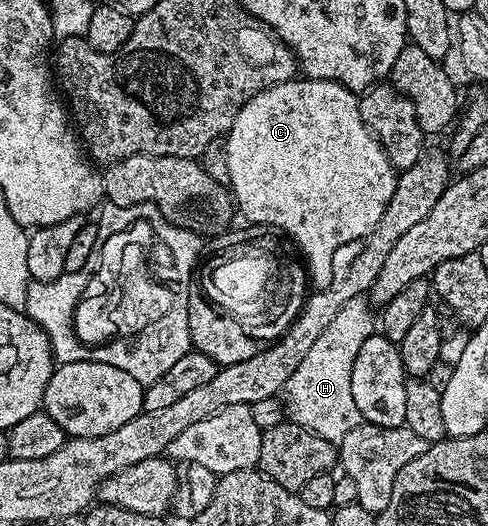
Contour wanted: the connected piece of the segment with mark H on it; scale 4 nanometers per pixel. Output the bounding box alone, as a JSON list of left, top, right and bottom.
[283,297,375,443]

